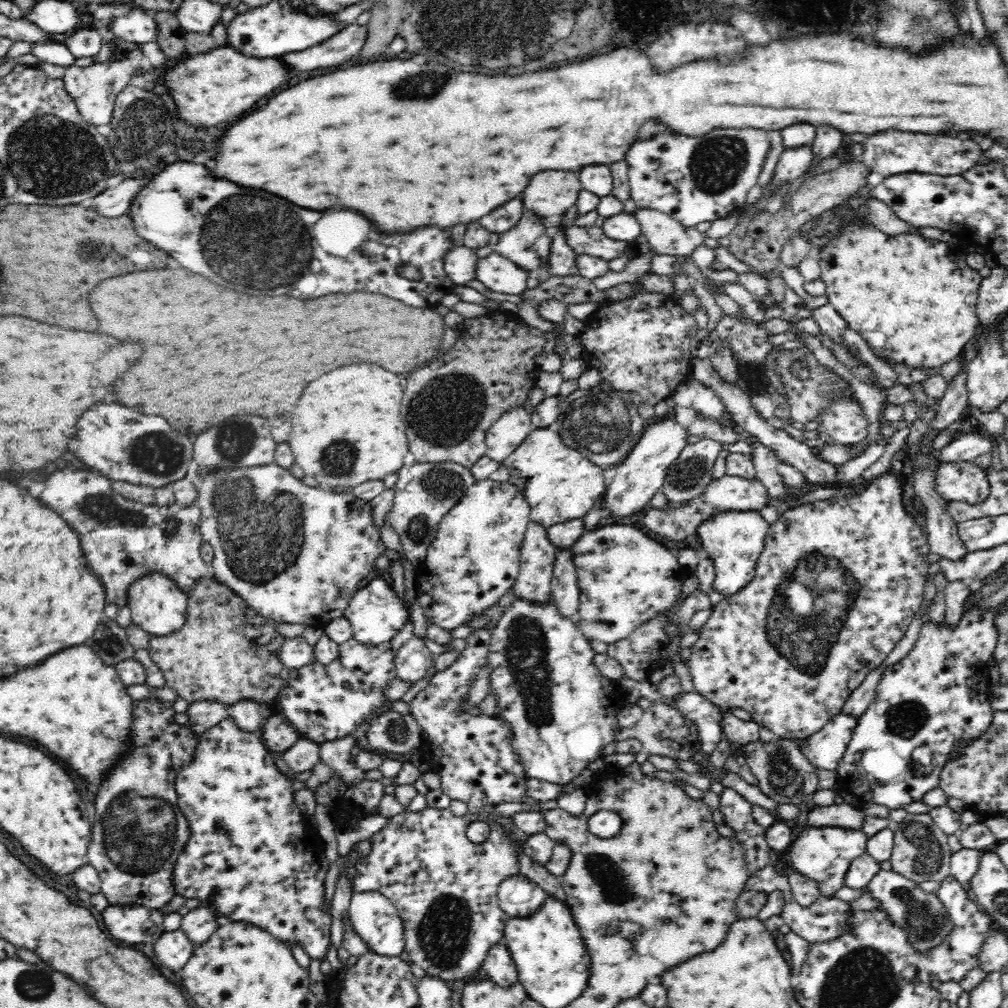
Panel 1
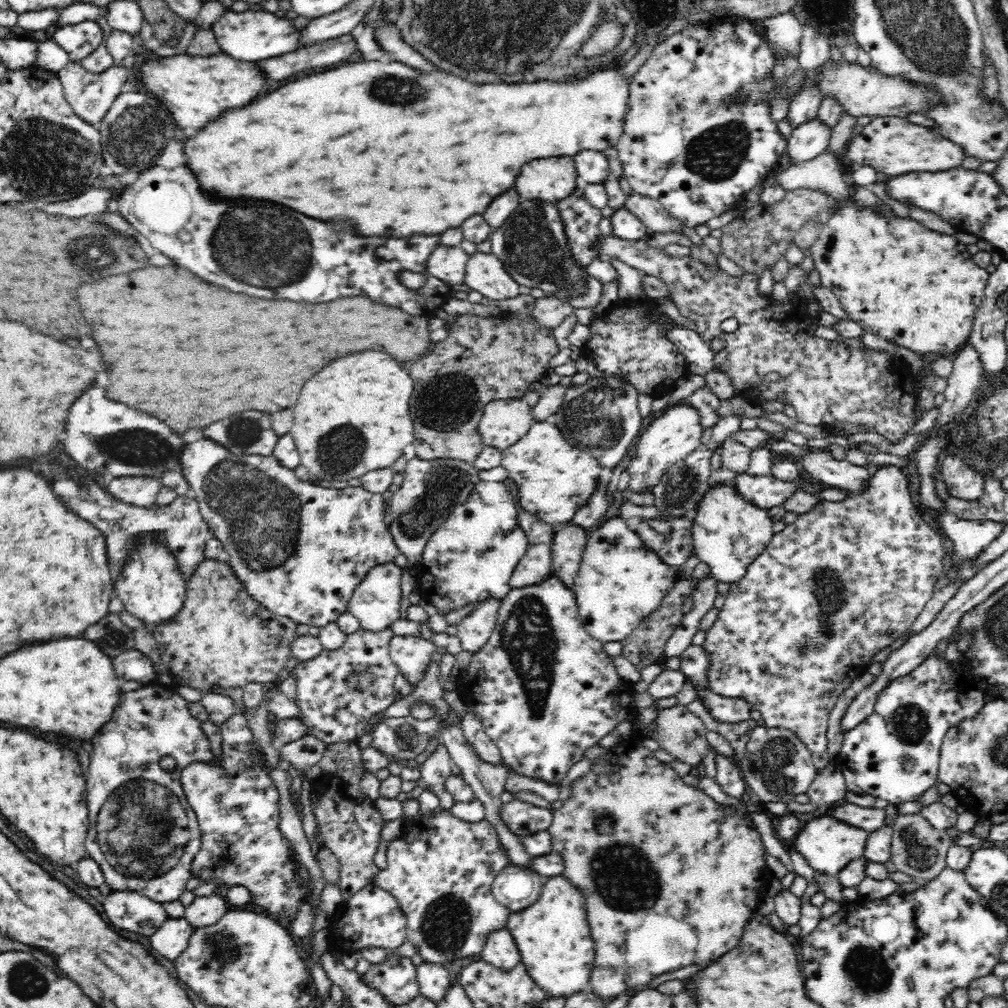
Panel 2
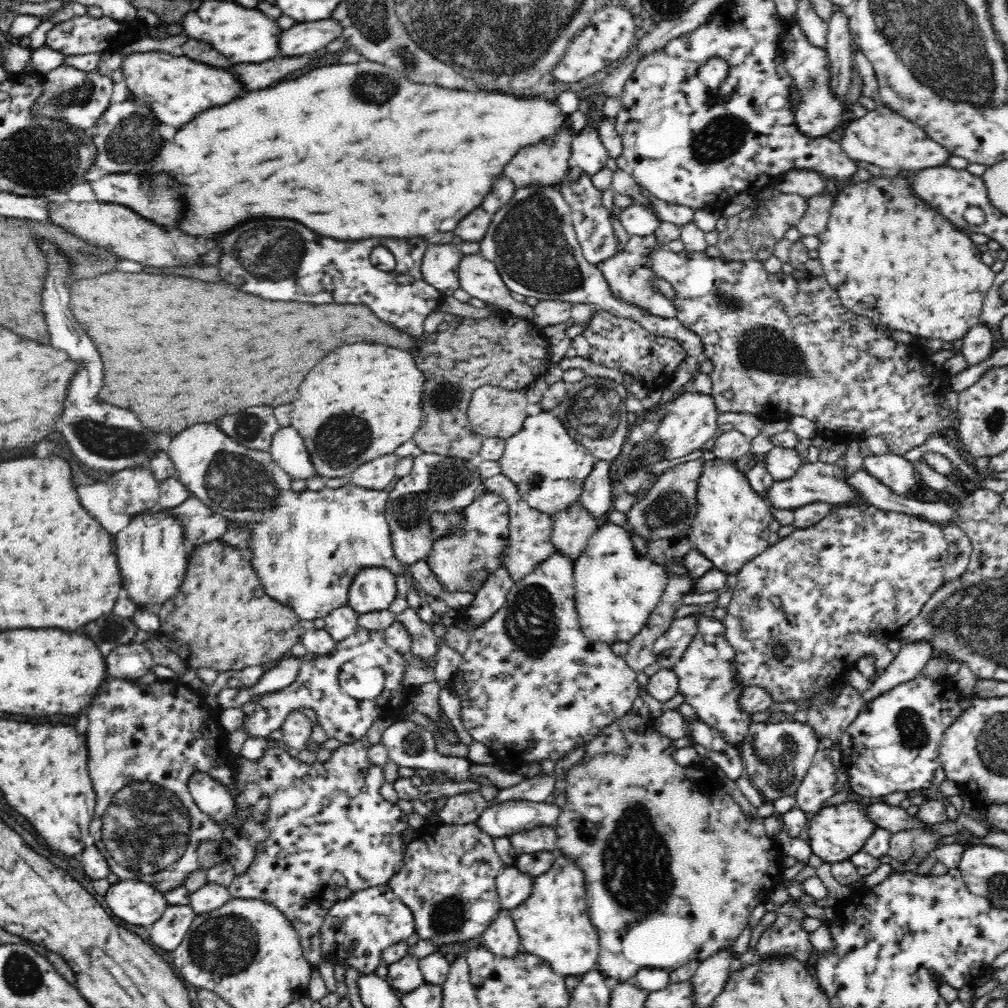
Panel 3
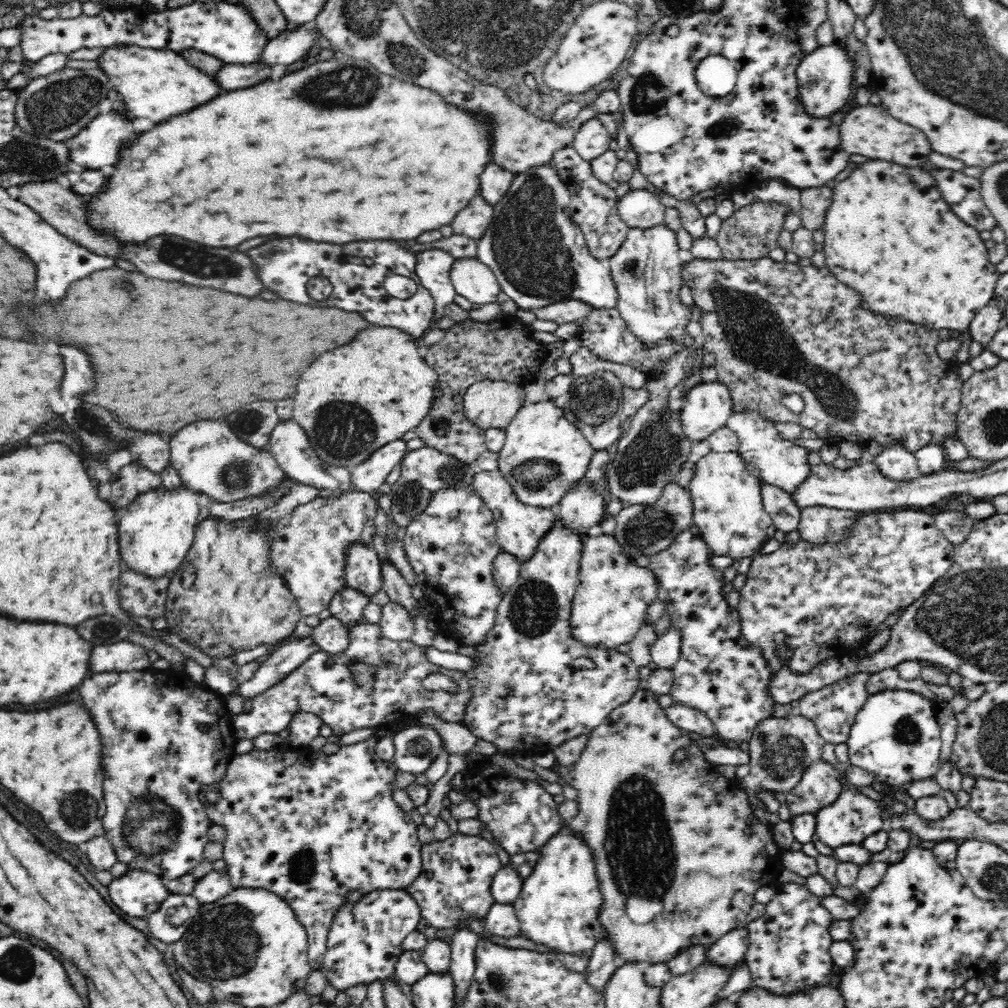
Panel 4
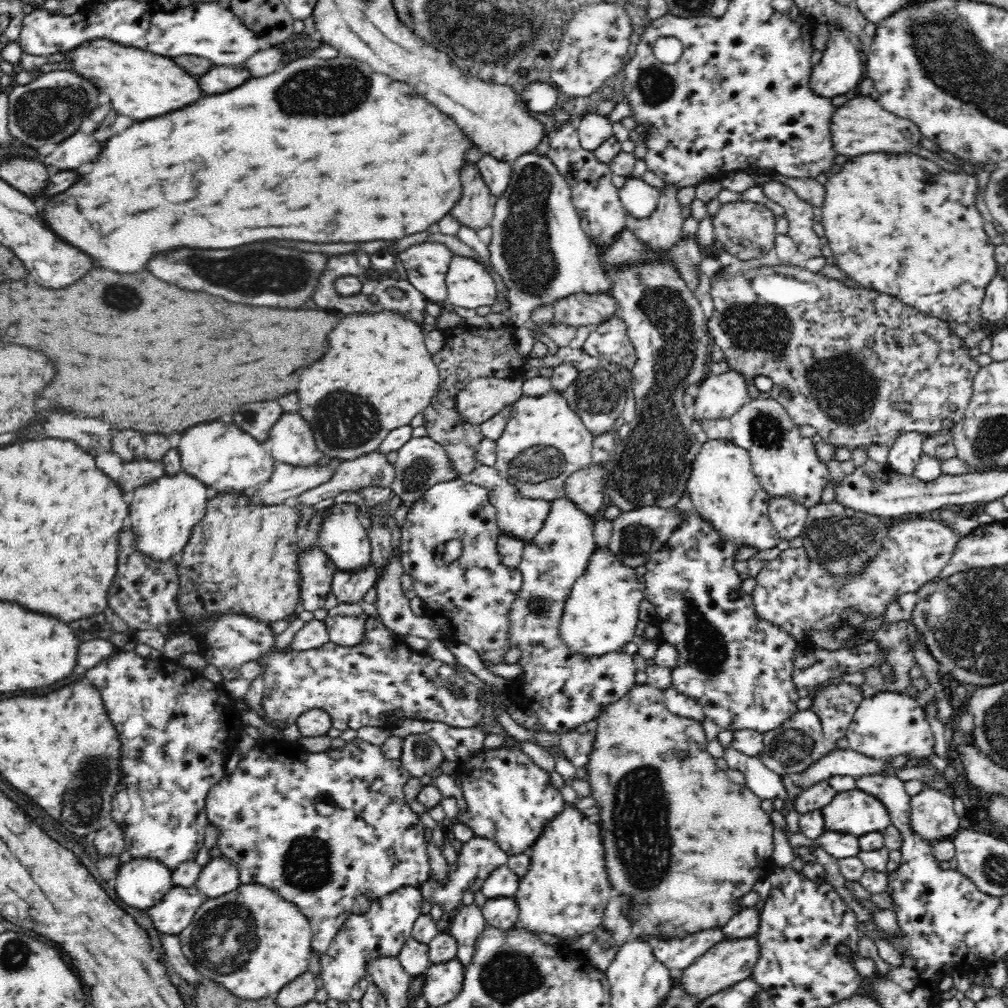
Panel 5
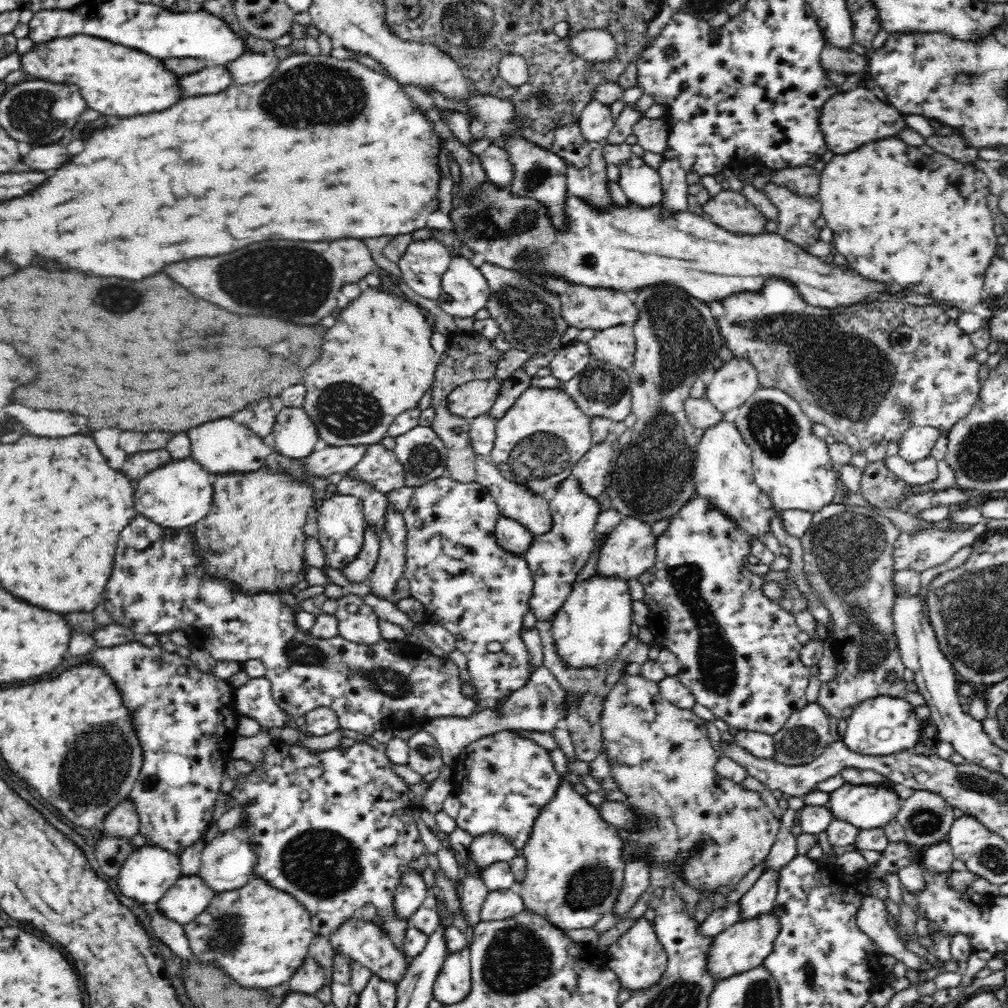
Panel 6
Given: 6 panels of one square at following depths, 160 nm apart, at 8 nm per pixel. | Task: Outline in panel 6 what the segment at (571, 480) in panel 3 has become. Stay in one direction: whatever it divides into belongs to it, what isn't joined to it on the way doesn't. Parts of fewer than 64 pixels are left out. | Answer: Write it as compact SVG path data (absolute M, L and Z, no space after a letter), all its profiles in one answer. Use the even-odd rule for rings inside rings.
M528 387L506 412L506 416L496 421L490 457L504 474L504 480L524 485L536 496L551 498L569 477L572 465L591 449L591 436L591 418L562 387Z

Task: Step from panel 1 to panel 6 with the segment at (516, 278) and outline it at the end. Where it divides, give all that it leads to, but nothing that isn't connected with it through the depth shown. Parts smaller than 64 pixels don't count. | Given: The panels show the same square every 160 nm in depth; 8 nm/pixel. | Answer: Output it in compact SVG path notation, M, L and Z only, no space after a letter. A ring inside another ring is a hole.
M459 254L452 257L441 283L443 293L438 304L452 316L470 318L484 308L491 297L488 281L482 272Z

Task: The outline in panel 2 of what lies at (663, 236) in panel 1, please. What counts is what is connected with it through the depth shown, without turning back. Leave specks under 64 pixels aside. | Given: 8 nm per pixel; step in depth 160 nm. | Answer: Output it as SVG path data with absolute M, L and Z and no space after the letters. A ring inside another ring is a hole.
M633 193L626 198L625 209L636 215L647 226L647 232L685 235L681 222L666 212L660 202L652 198Z

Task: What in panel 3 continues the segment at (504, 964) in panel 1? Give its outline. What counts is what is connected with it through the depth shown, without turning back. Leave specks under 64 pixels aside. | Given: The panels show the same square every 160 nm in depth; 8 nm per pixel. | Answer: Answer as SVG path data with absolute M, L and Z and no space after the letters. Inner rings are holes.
M500 909L492 924L483 932L480 946L498 957L514 958L522 952L520 937L509 910Z

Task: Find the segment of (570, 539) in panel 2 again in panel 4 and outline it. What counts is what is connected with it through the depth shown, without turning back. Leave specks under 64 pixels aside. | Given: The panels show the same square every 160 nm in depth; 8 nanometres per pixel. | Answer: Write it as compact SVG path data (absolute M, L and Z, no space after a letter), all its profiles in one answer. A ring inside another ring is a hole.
M580 479L563 496L559 502L559 522L572 533L586 537L588 530L595 524L600 524L607 515L606 500L596 489L588 485L586 479Z

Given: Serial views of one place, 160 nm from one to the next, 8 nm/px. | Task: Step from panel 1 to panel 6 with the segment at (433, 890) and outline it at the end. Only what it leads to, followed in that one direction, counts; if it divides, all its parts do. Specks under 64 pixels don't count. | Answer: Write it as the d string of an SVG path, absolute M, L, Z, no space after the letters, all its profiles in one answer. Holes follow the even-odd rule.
M487 832L475 836L466 852L474 867L482 872L494 863L510 862L520 851L498 833Z

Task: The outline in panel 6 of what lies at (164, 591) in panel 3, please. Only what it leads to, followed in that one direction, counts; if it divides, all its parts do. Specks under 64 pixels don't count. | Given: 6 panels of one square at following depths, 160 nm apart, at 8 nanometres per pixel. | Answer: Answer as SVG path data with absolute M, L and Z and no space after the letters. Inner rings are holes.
M190 456L182 460L171 460L162 468L157 468L134 482L134 486L136 514L150 519L164 529L179 531L186 527L192 528L210 512L213 494L210 473Z

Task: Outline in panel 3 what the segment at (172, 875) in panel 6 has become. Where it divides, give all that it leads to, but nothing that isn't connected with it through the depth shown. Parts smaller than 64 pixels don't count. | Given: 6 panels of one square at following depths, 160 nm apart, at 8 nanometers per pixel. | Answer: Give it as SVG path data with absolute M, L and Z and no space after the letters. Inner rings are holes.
M130 879L104 888L108 892L106 904L112 914L134 926L151 928L168 907L164 895L148 883Z

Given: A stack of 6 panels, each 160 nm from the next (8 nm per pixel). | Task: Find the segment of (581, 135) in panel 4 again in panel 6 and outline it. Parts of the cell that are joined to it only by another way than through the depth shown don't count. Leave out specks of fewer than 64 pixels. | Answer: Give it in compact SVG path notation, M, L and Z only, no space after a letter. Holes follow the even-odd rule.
M592 100L582 109L578 123L587 142L603 143L613 130L615 118L609 105Z

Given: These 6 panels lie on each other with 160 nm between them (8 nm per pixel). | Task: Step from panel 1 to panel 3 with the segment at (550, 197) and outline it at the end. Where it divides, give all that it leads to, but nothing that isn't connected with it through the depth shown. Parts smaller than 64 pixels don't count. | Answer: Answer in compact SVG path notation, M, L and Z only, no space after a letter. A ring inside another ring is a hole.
M564 130L544 144L520 150L518 156L510 160L508 168L504 168L504 176L508 176L518 189L532 185L558 187L572 170L570 158L573 138L569 130Z

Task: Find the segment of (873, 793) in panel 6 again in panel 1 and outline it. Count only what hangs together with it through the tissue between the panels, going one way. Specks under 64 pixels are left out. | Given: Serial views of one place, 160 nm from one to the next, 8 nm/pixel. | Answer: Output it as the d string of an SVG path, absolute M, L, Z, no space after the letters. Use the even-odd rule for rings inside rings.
M808 827L798 832L790 848L791 869L818 883L820 897L834 898L842 887L846 886L845 876L851 862L867 852L868 836L860 829L840 827Z

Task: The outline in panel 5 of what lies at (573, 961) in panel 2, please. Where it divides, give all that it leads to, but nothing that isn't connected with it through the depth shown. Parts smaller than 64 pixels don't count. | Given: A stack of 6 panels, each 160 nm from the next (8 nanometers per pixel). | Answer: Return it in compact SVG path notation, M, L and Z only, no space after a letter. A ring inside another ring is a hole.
M569 803L555 816L540 833L529 852L531 863L528 872L521 877L519 890L515 895L518 907L518 925L537 935L556 936L566 943L571 938L580 938L594 932L601 925L608 903L614 891L608 882L608 873L604 865L604 845L600 835L600 824L585 817Z

